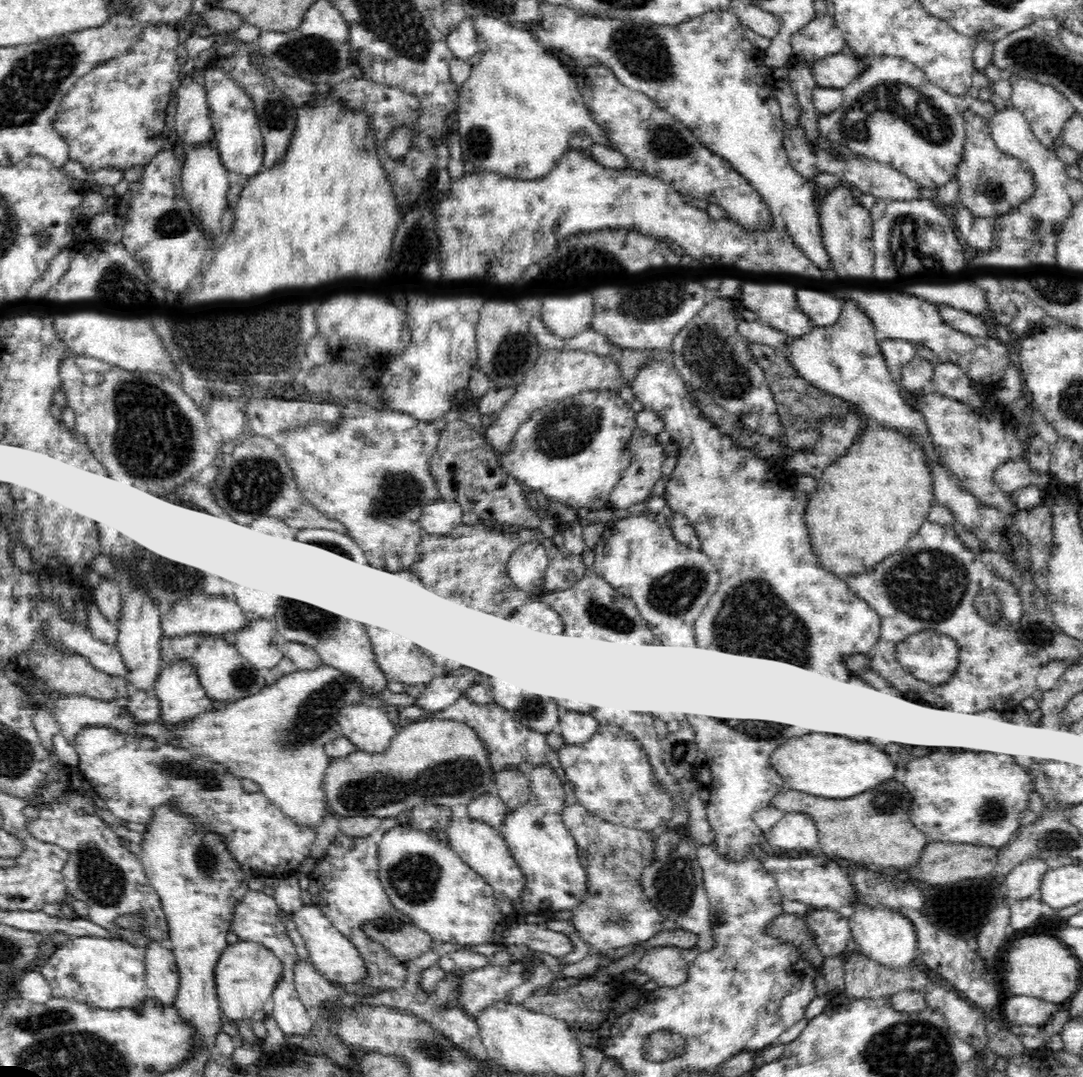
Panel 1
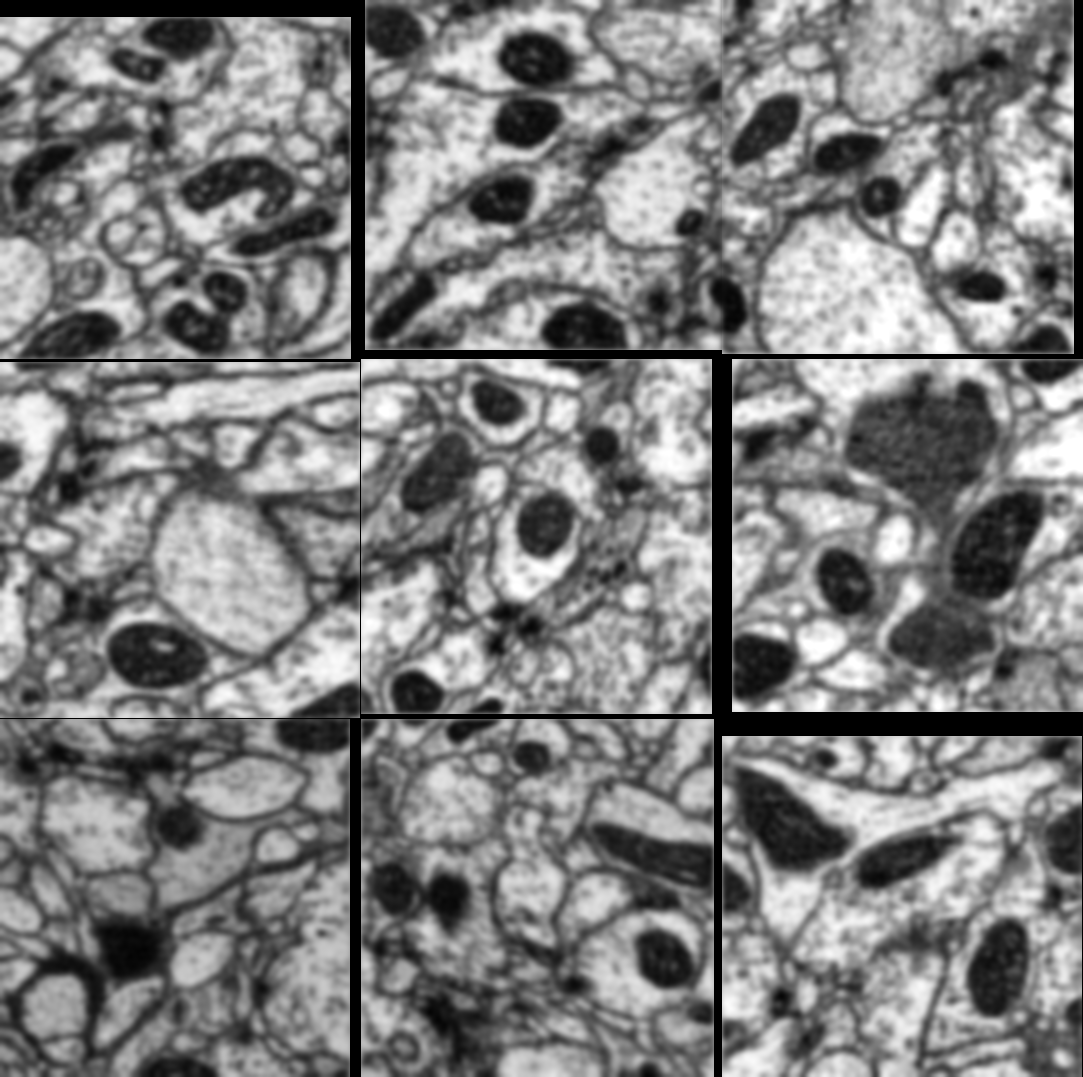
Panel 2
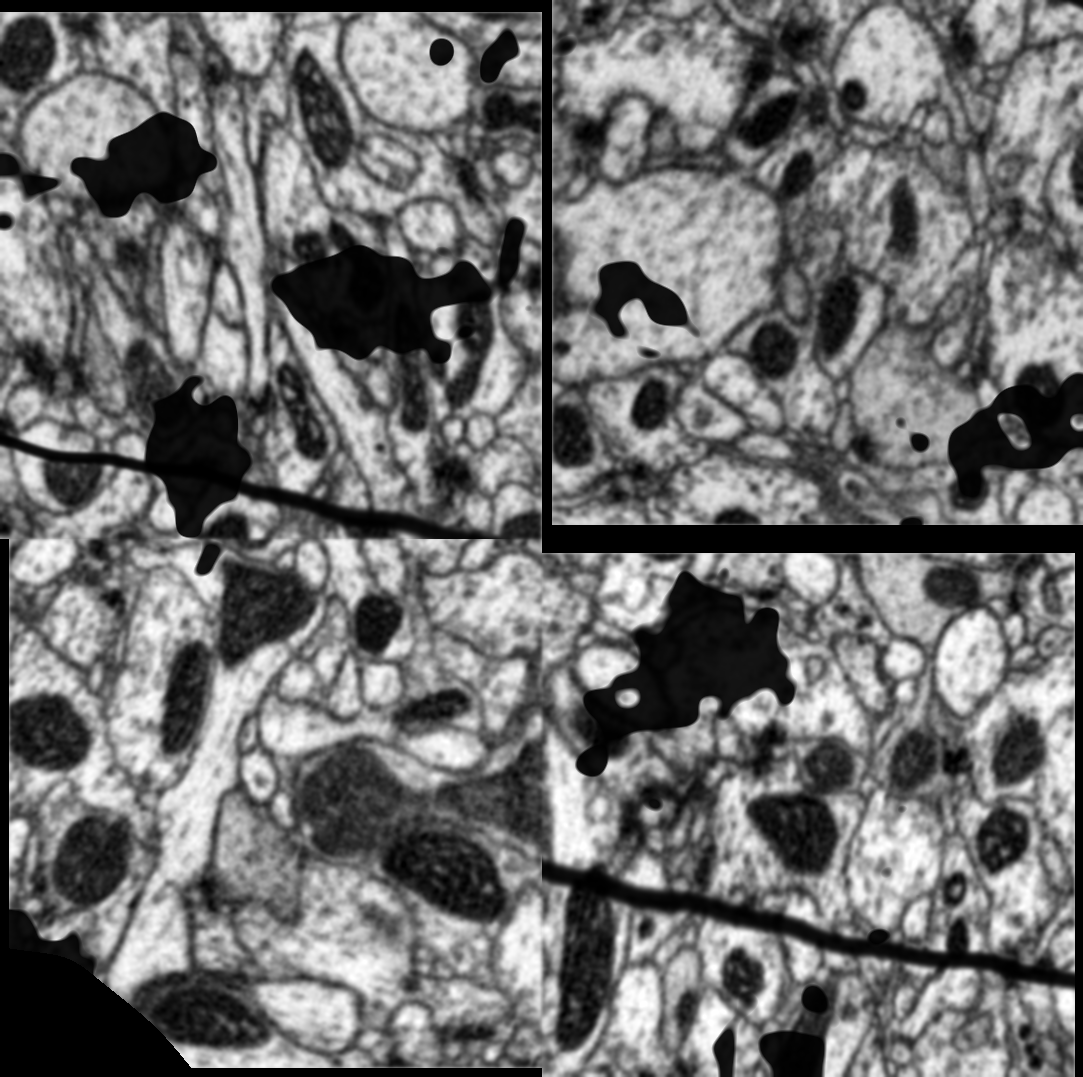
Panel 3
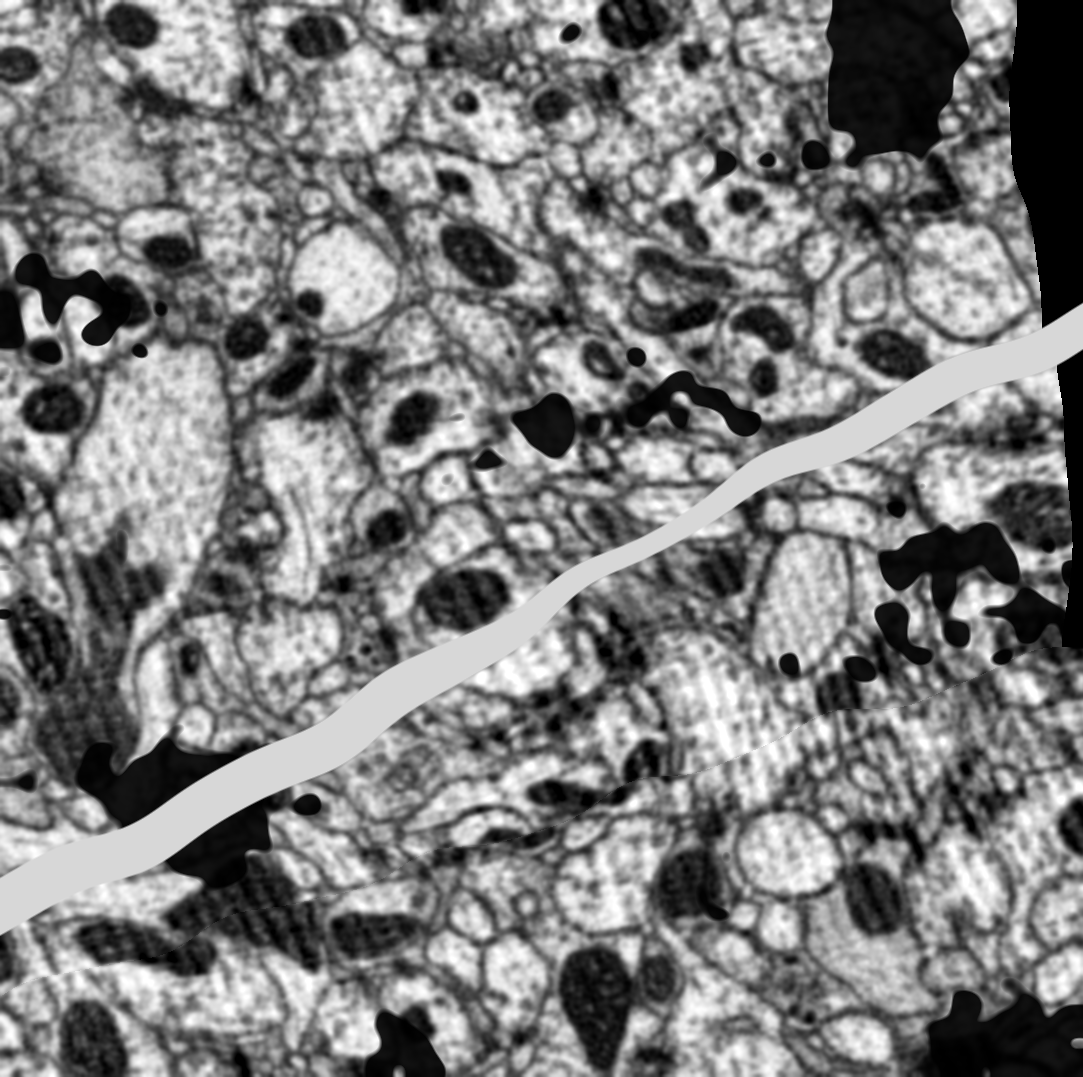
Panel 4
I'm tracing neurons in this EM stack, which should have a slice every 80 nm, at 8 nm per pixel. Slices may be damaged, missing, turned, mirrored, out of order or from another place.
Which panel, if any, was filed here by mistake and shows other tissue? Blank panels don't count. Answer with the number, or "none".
none

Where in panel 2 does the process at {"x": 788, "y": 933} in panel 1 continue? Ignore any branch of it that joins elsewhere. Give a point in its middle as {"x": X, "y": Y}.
{"x": 269, "y": 945}

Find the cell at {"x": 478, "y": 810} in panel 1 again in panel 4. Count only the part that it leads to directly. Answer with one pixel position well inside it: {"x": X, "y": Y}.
{"x": 469, "y": 915}

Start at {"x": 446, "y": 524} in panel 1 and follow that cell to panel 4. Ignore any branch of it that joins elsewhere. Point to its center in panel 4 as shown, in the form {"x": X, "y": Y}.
{"x": 338, "y": 675}

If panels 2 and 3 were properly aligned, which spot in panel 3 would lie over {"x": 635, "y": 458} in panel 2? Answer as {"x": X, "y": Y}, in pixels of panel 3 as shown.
{"x": 626, "y": 23}

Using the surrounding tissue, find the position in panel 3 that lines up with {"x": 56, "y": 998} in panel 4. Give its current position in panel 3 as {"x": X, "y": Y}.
{"x": 75, "y": 784}

